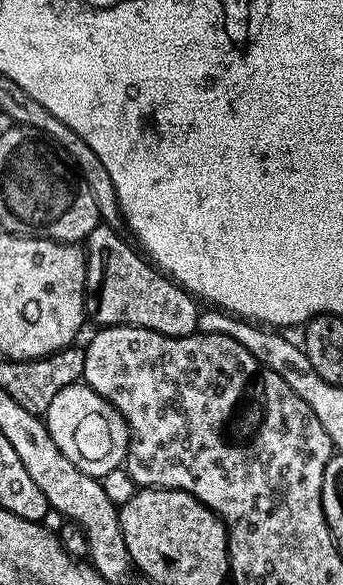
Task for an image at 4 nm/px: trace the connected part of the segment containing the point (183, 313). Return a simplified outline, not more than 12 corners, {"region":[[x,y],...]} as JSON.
{"region":[[125,235],[84,241],[85,315],[165,336],[198,331],[199,301]]}

